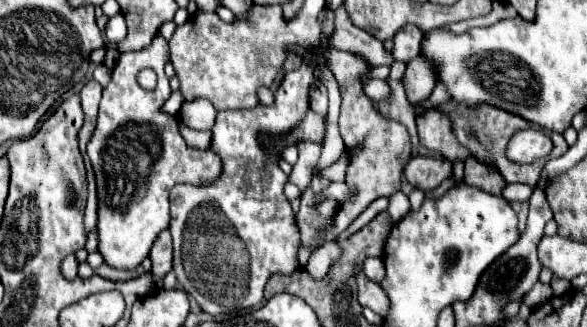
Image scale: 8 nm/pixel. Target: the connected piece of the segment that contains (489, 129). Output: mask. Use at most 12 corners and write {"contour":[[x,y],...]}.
{"contour":[[491,104],[435,106],[461,146],[507,182],[537,188],[545,164],[569,148],[551,132],[547,158],[513,164],[505,146],[531,126]]}

